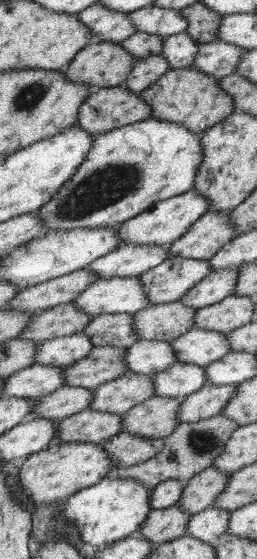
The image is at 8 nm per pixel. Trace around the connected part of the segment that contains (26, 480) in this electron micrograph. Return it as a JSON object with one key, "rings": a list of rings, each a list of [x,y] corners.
{"rings":[[[67,441],[53,443],[20,462],[19,475],[17,475],[19,493],[33,499],[36,504],[58,503],[80,489],[95,485],[113,467],[117,467],[116,463],[102,449],[100,443]]]}

